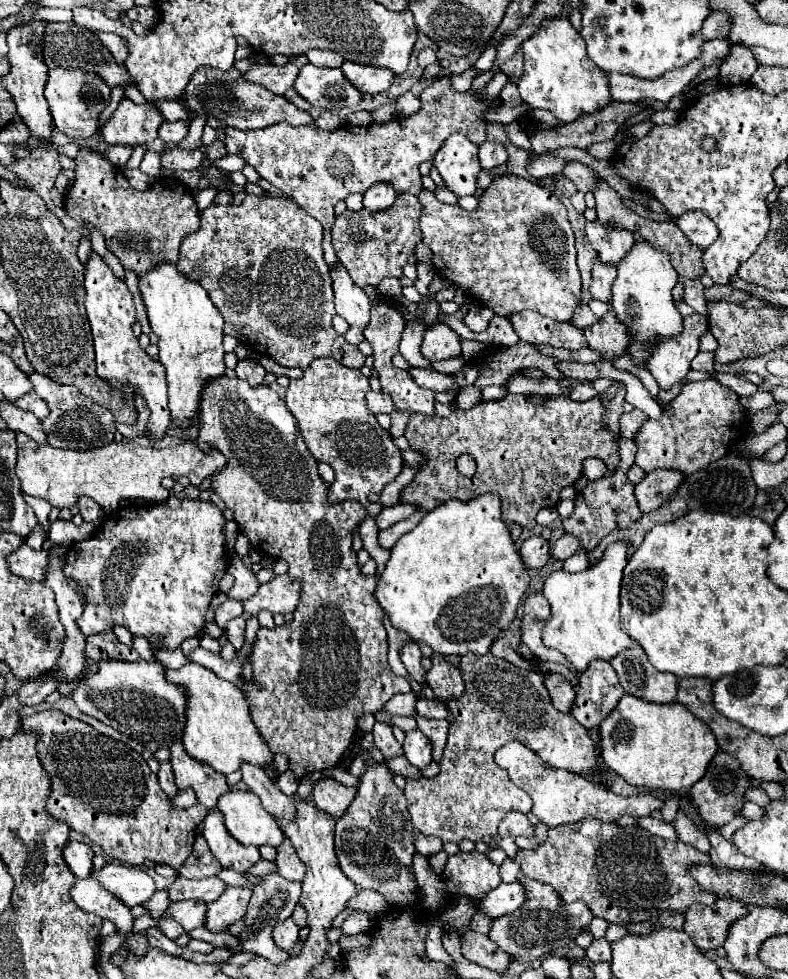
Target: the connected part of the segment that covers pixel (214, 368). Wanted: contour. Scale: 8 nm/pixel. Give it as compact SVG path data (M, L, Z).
M160 262L152 272L138 276L138 288L146 306L152 332L160 336L158 360L166 368L168 406L178 426L188 426L190 418L198 414L202 384L224 374L224 348L222 348L222 316L214 308L208 292L196 280L184 276L176 264Z

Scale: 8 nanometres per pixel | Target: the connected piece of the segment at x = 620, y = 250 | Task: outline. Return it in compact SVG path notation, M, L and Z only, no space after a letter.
M587 221L585 231L593 248L598 250L600 258L606 260L606 264L618 264L634 244L632 232L624 228L606 230L598 221Z

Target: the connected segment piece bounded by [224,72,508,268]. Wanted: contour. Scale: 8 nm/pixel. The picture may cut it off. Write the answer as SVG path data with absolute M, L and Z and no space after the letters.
M496 72L486 88L474 92L458 92L452 88L450 74L436 78L428 88L422 90L420 112L412 116L396 116L386 124L368 126L342 126L332 132L324 132L310 126L274 124L256 132L234 130L227 126L224 144L229 154L244 158L246 164L254 166L256 172L292 196L310 216L314 216L324 228L324 260L330 268L336 268L340 260L330 244L330 230L334 224L334 206L352 192L366 192L376 182L394 184L396 192L422 192L420 164L432 160L438 148L452 132L468 136L474 144L486 142L486 114L502 104L500 92L508 84L504 72Z

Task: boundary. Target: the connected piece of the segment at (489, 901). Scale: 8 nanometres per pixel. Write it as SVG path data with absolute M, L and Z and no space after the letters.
M520 882L500 884L492 892L488 892L488 896L484 898L484 904L480 904L480 910L486 912L490 918L500 918L516 912L526 900L528 896Z

